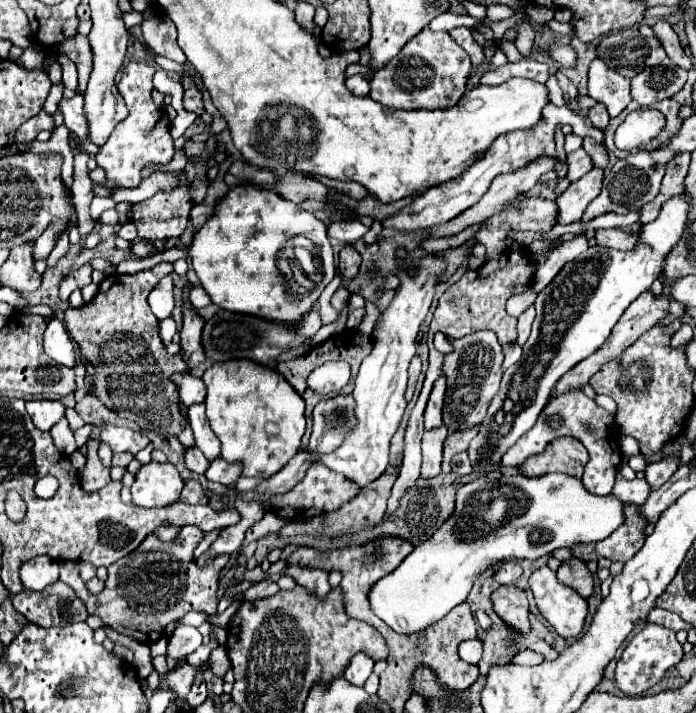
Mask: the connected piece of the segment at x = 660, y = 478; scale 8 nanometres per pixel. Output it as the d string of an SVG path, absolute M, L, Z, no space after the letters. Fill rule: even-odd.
M666 456L664 460L646 466L646 480L652 486L652 490L660 488L678 470L678 464L680 464L678 456Z

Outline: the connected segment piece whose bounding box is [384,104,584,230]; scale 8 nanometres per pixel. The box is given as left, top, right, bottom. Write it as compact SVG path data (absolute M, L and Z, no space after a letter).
M548 104L542 110L542 118L544 118L544 122L536 124L532 130L516 130L516 132L500 136L494 142L494 146L490 146L486 158L474 162L474 166L470 166L470 170L466 170L466 174L462 174L462 178L454 178L454 182L444 182L442 186L432 186L420 198L416 198L410 206L402 208L398 214L384 220L384 224L388 228L396 228L396 230L418 230L418 228L428 228L428 226L434 226L434 224L444 224L444 222L456 218L458 214L468 210L472 204L476 204L486 194L494 176L498 176L502 172L514 172L516 168L532 162L540 154L558 156L556 148L554 148L554 128L558 124L584 122L582 116L574 114L570 108L566 108L566 106L556 108L552 104Z

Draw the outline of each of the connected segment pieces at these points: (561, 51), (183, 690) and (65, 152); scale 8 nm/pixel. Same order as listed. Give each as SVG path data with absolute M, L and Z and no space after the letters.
M556 42L554 46L550 46L550 48L548 48L548 54L550 54L552 60L560 62L564 68L574 66L574 62L576 62L576 52L574 52L574 48L570 48L570 46L566 46L566 44L560 44L560 42Z
M208 660L202 662L200 666L190 666L190 664L186 662L186 664L182 664L176 672L172 672L172 674L168 676L168 686L170 686L178 696L186 696L186 694L190 692L192 684L194 684L196 674L198 674L198 672L206 674L206 672L210 672L210 670L212 670L212 666L210 666Z
M58 126L52 130L52 138L48 142L30 142L28 150L30 154L40 154L40 152L58 152L64 156L64 164L62 164L62 180L66 186L72 184L72 150L68 146L68 130L66 126Z

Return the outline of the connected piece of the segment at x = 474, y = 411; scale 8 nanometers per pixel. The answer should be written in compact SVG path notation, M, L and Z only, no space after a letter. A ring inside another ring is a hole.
M480 330L458 340L448 338L448 342L454 350L444 358L444 376L448 380L444 400L444 424L448 424L450 430L462 430L484 420L486 410L500 386L504 352L496 334L490 330Z

